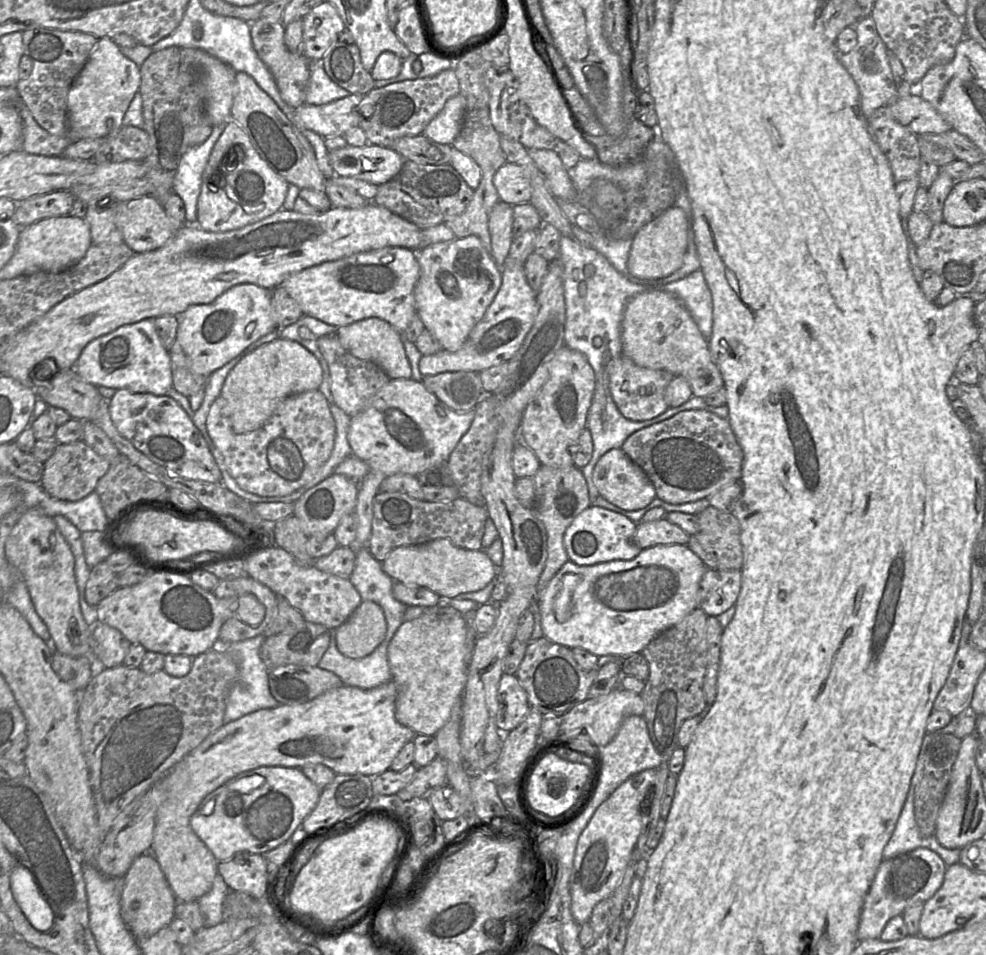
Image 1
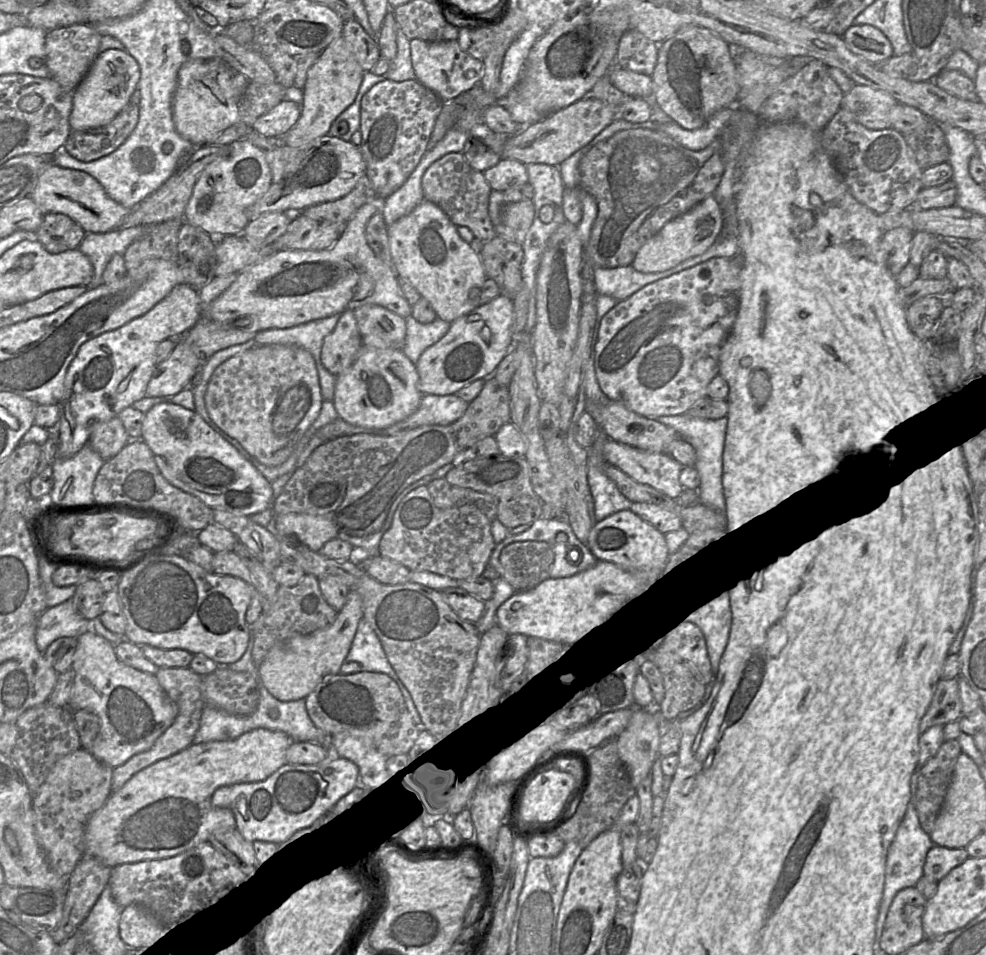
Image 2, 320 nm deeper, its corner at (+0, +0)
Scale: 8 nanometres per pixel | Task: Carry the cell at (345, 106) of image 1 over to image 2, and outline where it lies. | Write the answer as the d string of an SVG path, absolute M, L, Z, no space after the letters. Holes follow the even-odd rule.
M286 98L260 116L253 129L267 137L283 137L297 123L300 115L301 105Z

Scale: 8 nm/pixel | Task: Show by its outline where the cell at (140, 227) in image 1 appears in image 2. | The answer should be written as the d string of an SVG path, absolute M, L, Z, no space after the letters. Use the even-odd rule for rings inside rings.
M52 162L40 174L30 197L44 212L64 214L77 222L86 233L101 234L118 229L129 210L111 199L89 174L61 168Z

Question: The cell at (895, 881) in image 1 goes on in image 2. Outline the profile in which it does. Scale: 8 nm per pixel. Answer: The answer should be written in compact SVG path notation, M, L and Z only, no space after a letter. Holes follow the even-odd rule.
M934 845L927 853L923 867L923 876L939 882L952 869L961 865L968 858L965 848L952 849Z

